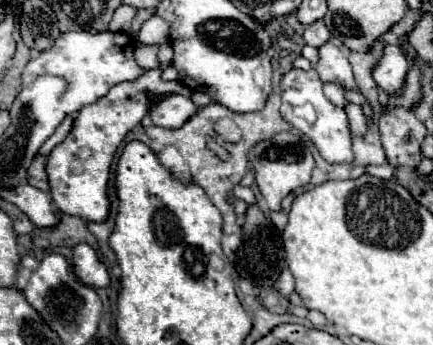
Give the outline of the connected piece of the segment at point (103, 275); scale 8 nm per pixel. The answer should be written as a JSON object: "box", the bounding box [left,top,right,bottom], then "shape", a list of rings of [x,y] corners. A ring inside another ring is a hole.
{"box":[73,244,109,288],"shape":[[[77,244],[73,248],[73,272],[75,276],[93,288],[103,288],[109,284],[109,274],[105,266],[97,260],[95,250],[89,244]]]}

